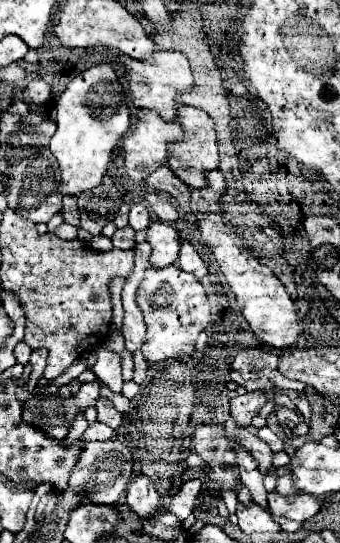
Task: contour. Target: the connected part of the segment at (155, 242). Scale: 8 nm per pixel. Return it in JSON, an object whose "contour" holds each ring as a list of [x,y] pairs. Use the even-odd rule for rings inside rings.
{"contour":[[[154,221],[148,227],[148,235],[146,241],[152,247],[152,255],[150,255],[150,265],[154,269],[162,269],[172,265],[178,259],[178,251],[180,251],[180,239],[178,233],[170,227],[164,225],[162,221]]]}

